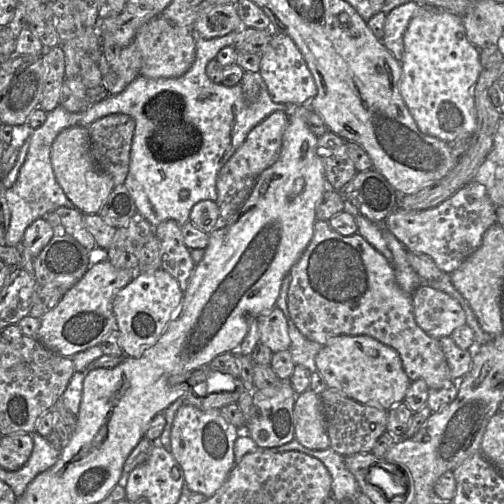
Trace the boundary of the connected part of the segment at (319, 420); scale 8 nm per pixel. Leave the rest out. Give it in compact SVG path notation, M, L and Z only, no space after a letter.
M308 389L298 395L294 405L294 415L295 438L299 443L313 450L329 448L330 440L318 394Z

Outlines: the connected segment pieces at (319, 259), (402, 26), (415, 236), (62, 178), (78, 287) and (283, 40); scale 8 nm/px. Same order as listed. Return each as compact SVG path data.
M317 219L308 246L289 274L291 282L287 296L288 310L300 332L311 341L325 345L330 339L340 335L367 335L398 352L403 369L411 381L422 379L429 389L442 389L454 381L439 339L429 336L417 325L412 295L399 287L393 264L359 233L343 236L333 230L328 221Z
M411 1L392 9L386 14L382 44L401 62L404 54L403 36L410 20L425 10L419 3Z
M471 181L438 206L421 211L392 211L383 226L409 252L428 255L443 272L450 274L482 244L486 230L497 223L497 206L491 201L485 186Z
M73 126L61 131L52 144L50 158L58 183L75 208L84 214L99 213L115 185L111 176L98 167L91 154L88 128Z
M102 259L98 260L97 262L93 262L87 272L84 274L84 276L73 286L71 287L60 299L60 301L57 303L57 305L46 312L41 318L41 325L39 328L39 331L37 332L36 338L48 349L50 349L53 352L56 352L58 354L64 355L64 356L71 356L71 359L73 360L73 354L84 351L90 347L99 345L99 343L102 341L104 336L106 336L110 331L113 329L117 329L117 322L113 313L113 301L116 296L116 294L125 287L136 275L135 269L118 269L114 267L111 262L108 259Z
M273 31L271 40L261 53L259 73L274 103L307 105L317 93L314 79L301 52L294 41L284 33Z

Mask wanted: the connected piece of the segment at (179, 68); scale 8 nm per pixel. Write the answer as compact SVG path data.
M157 15L138 28L134 41L140 51L140 75L148 78L176 78L185 74L196 57L196 35L187 27L176 25L162 15Z

